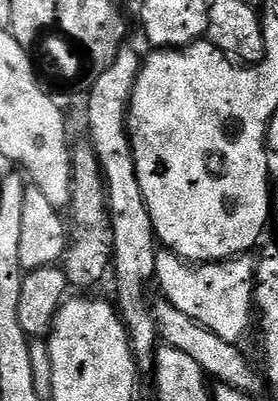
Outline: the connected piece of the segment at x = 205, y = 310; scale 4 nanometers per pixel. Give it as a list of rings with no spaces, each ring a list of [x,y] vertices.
[[[161,248],[156,254],[154,279],[159,284],[162,297],[191,317],[221,340],[239,344],[250,320],[253,320],[253,290],[256,286],[256,259],[252,255],[238,255],[216,263],[188,264],[185,259]]]

